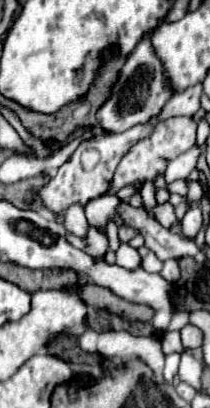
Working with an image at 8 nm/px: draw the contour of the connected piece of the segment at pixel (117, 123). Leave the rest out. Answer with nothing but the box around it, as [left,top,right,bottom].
[95,32,173,134]

